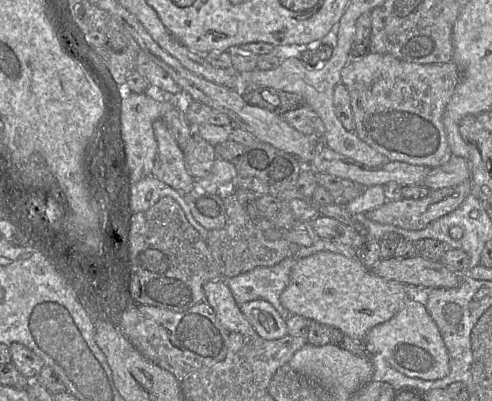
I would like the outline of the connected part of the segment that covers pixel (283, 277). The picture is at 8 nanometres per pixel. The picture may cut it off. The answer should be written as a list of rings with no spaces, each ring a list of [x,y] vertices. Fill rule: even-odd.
[[[287,257],[271,267],[256,267],[235,277],[224,279],[238,306],[253,301],[266,300],[287,321],[292,315],[280,302],[280,295],[290,282],[295,257]]]

